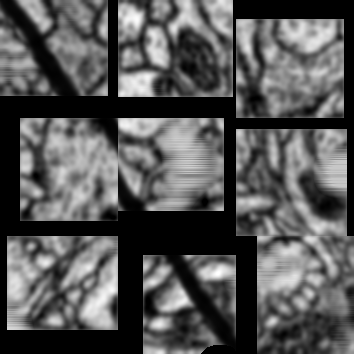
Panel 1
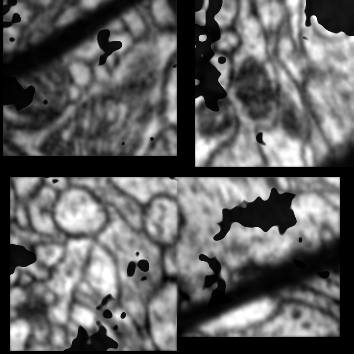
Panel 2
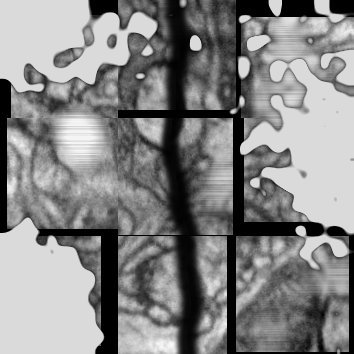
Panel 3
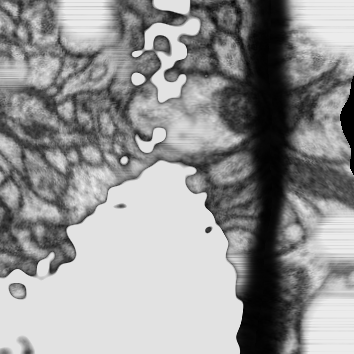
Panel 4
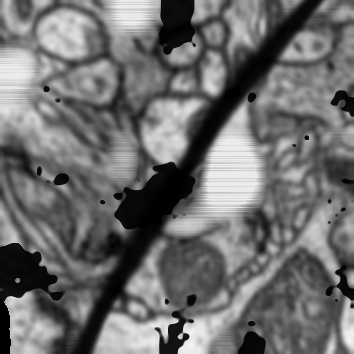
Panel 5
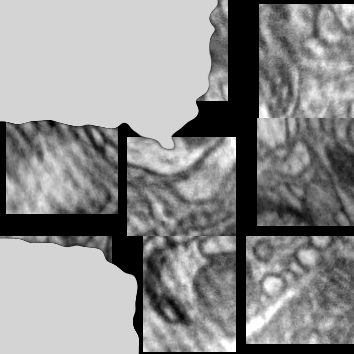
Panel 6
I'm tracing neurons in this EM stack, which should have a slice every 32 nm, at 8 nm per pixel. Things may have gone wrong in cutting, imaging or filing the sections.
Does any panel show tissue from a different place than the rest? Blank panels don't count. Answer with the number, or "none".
none

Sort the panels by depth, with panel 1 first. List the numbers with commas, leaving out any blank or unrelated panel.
1, 2, 6, 4, 3, 5

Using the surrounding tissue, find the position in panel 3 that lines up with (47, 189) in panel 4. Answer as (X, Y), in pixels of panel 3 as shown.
(47, 180)

